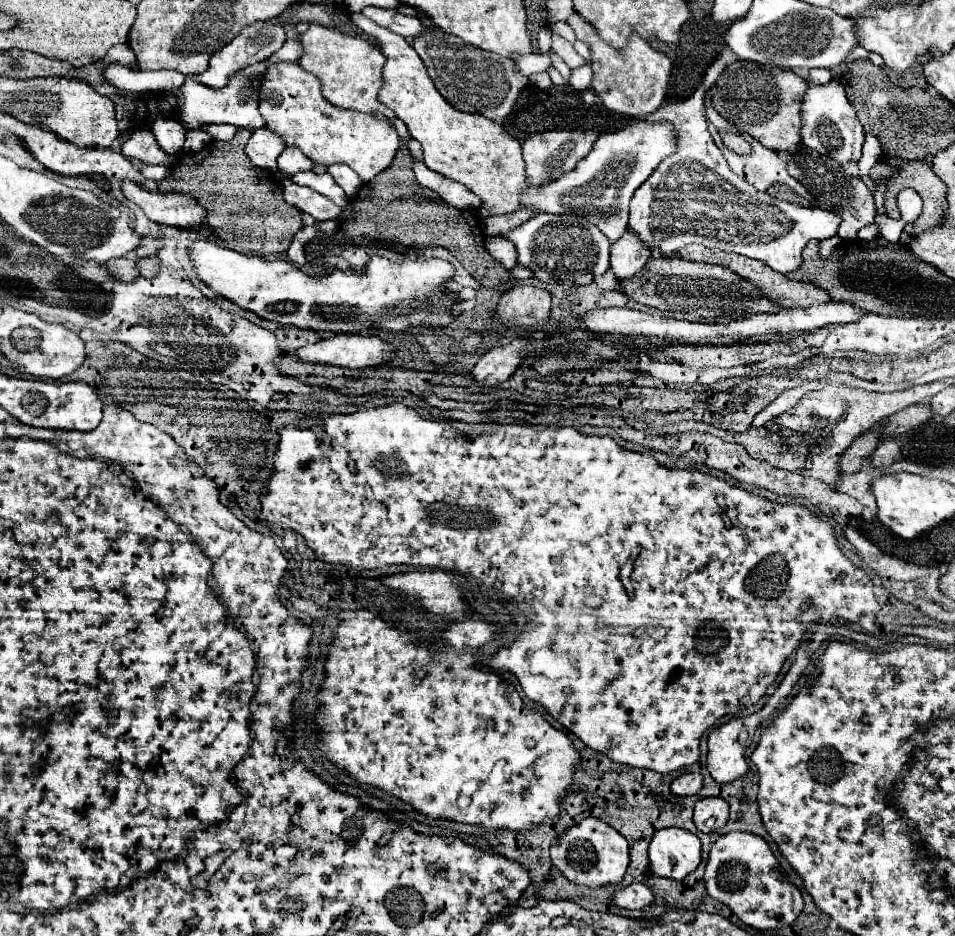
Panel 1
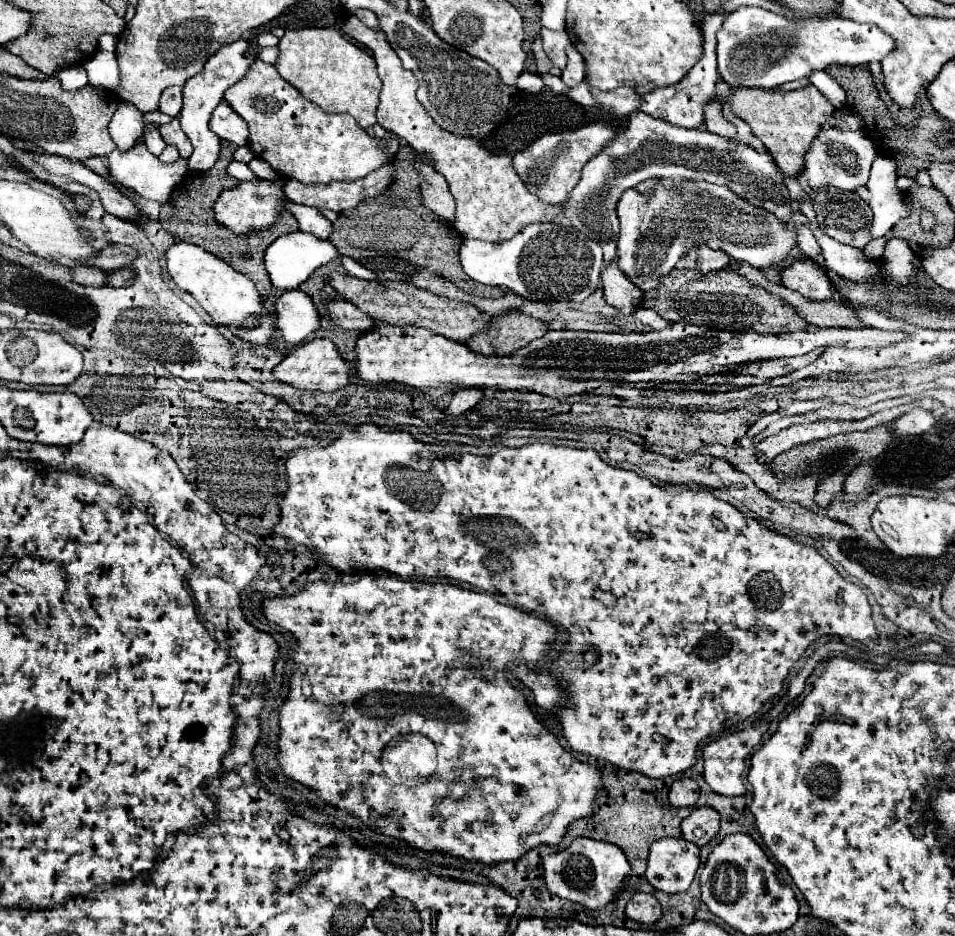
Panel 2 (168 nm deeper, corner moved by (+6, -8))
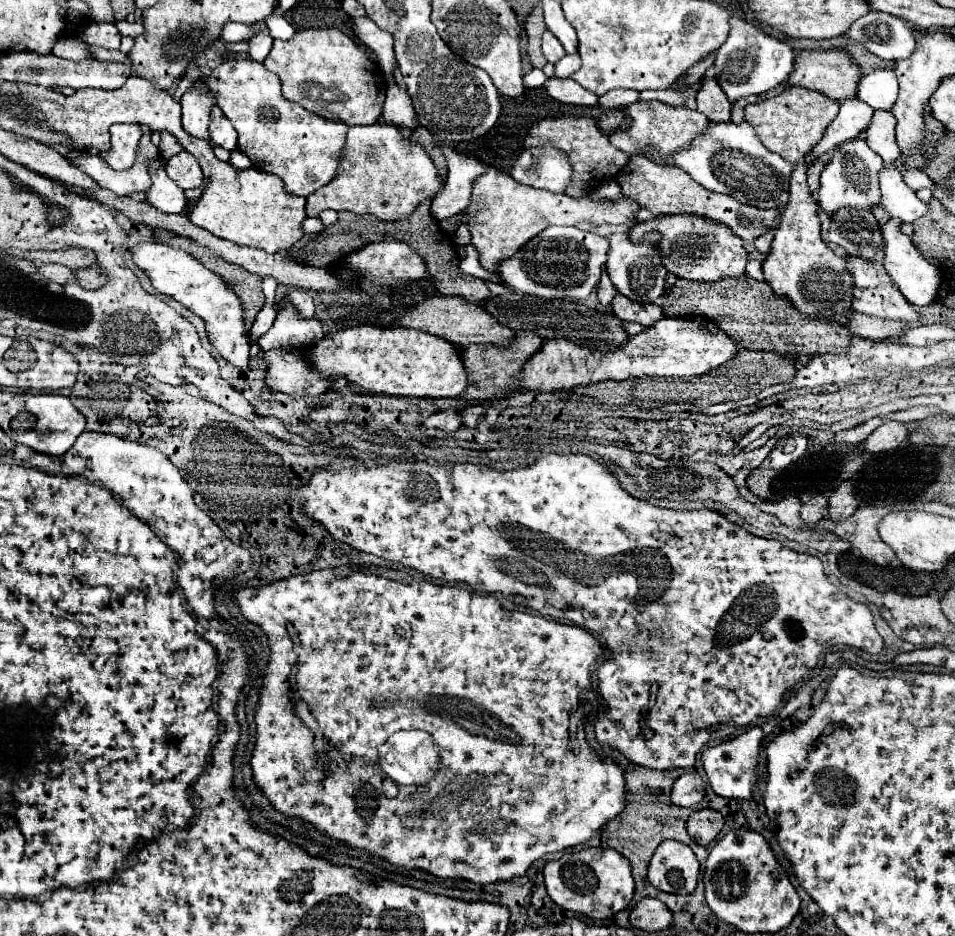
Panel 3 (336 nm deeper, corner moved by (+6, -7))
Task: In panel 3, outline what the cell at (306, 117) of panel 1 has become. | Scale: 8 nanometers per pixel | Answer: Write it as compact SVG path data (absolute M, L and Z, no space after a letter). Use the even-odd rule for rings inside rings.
M232 57L222 61L206 81L212 91L218 91L218 107L238 131L238 149L250 157L256 169L278 175L288 193L308 197L338 175L350 127L320 119L298 103L284 99L278 75L272 75L262 63L250 57Z

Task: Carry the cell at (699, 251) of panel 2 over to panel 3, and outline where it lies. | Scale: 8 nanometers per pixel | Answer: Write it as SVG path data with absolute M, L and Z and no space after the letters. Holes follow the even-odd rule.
M668 215L660 221L638 223L630 231L630 237L632 241L640 241L644 233L654 229L662 233L660 251L662 251L664 267L676 277L692 279L692 281L718 281L722 277L744 275L744 267L748 263L746 249L742 245L742 239L734 235L726 225L698 215Z

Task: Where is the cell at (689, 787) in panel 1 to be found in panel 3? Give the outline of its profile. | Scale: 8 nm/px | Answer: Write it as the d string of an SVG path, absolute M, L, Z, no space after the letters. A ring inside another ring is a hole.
M684 773L672 789L672 803L678 807L696 807L704 797L704 781L698 773Z

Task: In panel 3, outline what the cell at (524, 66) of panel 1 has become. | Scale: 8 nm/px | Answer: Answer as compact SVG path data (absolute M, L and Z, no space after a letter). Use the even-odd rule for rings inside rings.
M552 77L546 81L546 89L548 95L556 101L562 103L572 103L572 105L596 105L598 97L590 91L586 91L584 87L580 87L574 79L560 79L560 77Z

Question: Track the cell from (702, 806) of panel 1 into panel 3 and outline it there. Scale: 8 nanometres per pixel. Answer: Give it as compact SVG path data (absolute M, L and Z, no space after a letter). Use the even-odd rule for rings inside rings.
M700 809L688 817L688 835L698 845L708 845L724 827L724 817L714 809Z

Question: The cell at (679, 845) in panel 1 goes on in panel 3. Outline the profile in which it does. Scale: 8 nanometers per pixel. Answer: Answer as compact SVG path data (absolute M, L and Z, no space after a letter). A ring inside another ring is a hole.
M664 841L648 865L648 881L666 893L688 895L696 889L700 863L694 851L680 841Z

